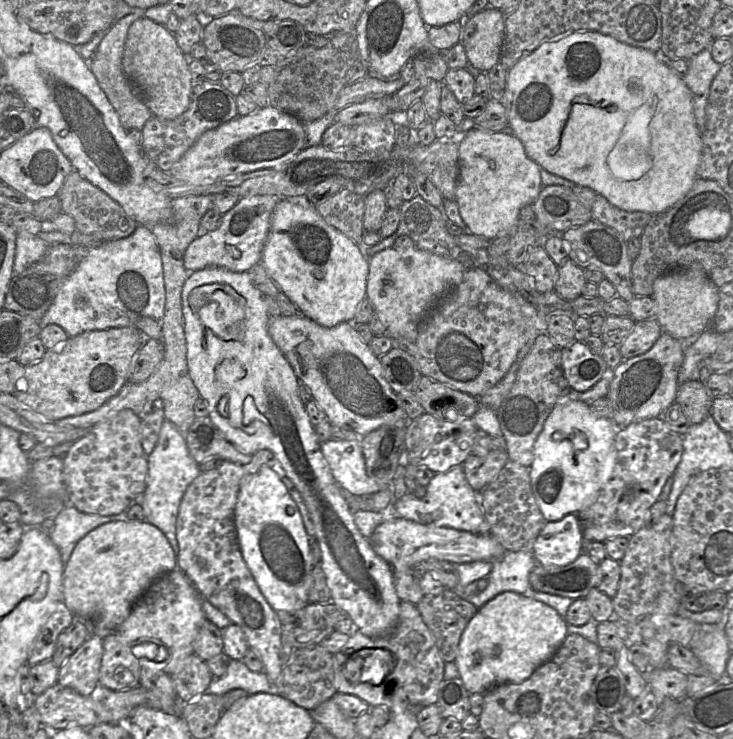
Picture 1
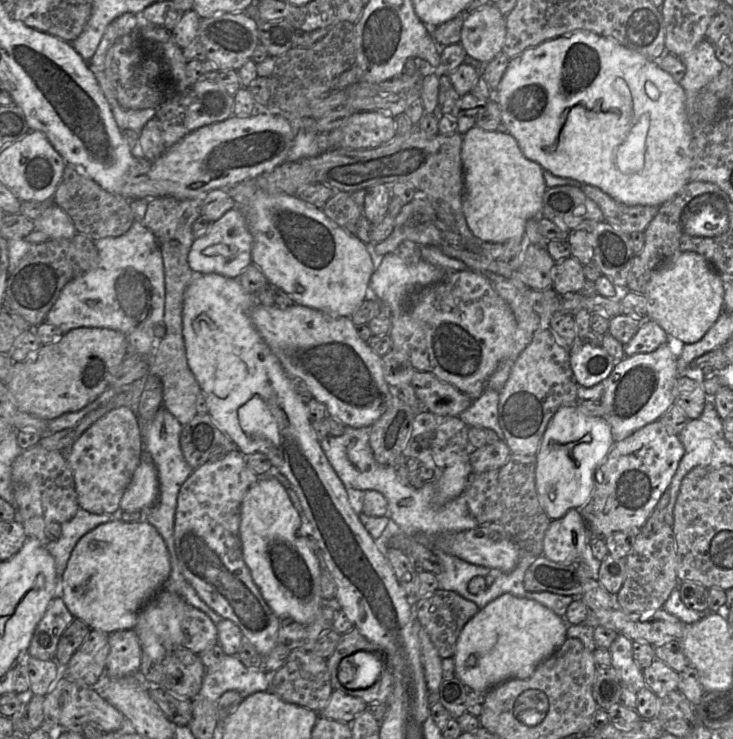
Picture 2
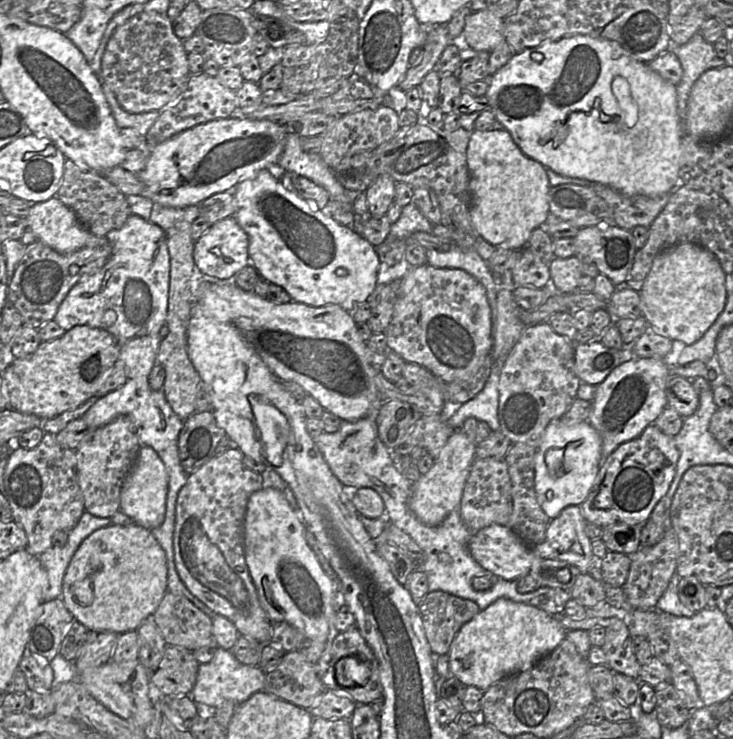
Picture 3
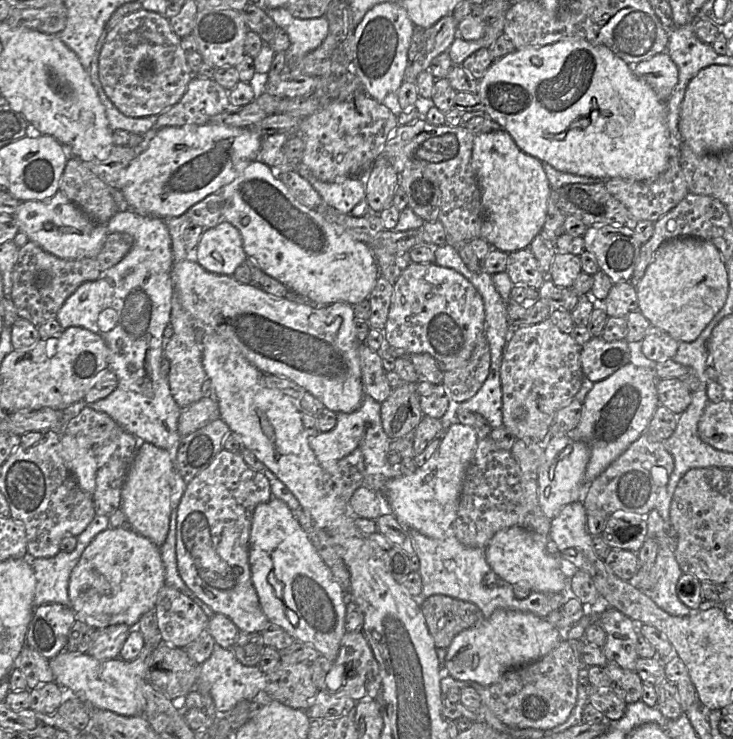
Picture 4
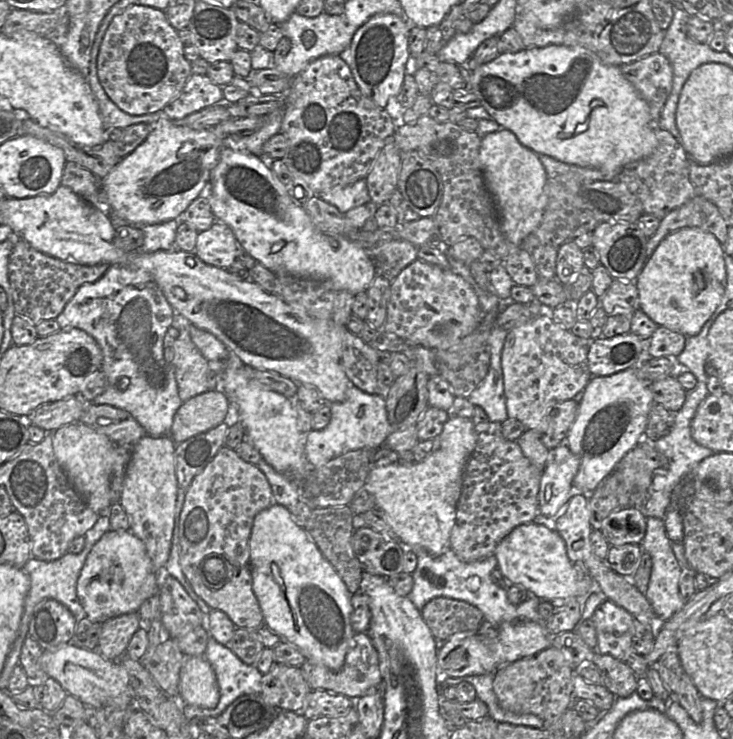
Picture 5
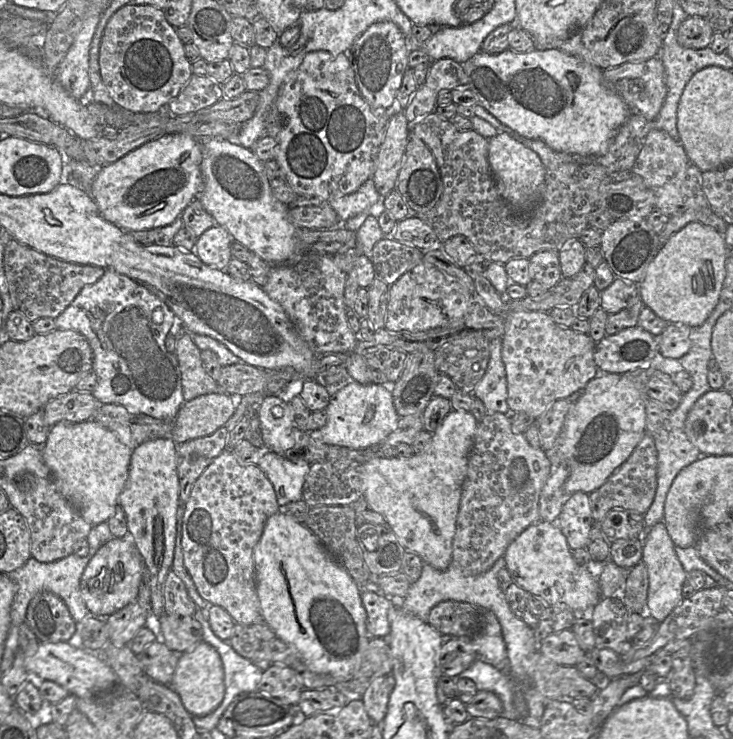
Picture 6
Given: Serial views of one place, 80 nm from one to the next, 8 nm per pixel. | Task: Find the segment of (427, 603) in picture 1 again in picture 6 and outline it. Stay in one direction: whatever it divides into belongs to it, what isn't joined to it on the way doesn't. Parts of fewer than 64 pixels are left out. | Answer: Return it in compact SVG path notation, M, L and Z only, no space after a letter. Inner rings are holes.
M443 601L431 609L427 622L442 635L471 639L483 627L483 612L470 603Z

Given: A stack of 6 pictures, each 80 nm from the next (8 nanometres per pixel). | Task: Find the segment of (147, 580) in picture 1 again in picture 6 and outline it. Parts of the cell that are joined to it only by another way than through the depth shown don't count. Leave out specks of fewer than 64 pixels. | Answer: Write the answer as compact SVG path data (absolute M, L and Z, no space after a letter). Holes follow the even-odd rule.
M113 536L97 550L81 577L80 591L89 612L97 616L110 616L137 600L145 571L143 558L130 536Z

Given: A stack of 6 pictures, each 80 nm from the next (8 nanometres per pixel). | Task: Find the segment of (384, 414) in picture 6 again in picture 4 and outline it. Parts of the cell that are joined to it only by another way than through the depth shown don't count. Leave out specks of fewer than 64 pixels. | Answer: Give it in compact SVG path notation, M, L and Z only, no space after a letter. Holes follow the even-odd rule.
M365 396L360 407L351 413L337 413L337 424L328 432L320 432L316 436L309 438L309 444L313 450L320 466L330 475L334 472L337 462L349 455L355 450L360 450L364 456L365 478L363 486L370 488L376 492L381 502L381 515L392 514L392 510L387 500L388 482L397 476L401 476L400 464L392 466L388 461L390 439L384 432L381 420L381 403L375 401L371 396Z

